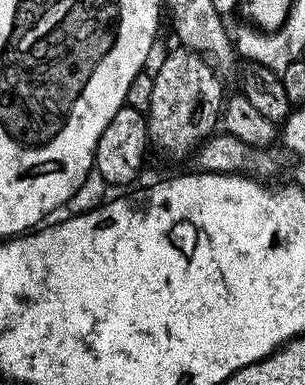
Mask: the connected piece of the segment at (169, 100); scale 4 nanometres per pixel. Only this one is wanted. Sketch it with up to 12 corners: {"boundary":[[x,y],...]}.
{"boundary":[[177,47],[152,76],[148,141],[189,158],[219,128],[219,70]]}

